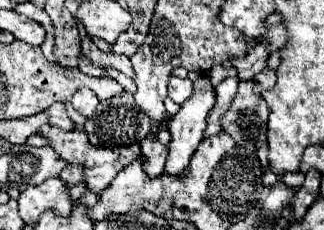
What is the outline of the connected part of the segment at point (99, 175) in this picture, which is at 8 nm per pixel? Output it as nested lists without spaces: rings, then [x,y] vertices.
[[[44,125],[38,135],[46,137],[48,139],[48,145],[60,155],[60,159],[64,159],[66,163],[70,165],[82,165],[84,167],[84,183],[86,183],[86,189],[88,191],[94,191],[94,193],[100,193],[104,191],[112,179],[124,169],[128,167],[132,161],[140,159],[140,147],[136,145],[130,145],[130,147],[114,147],[114,149],[104,149],[104,147],[94,147],[88,143],[88,137],[84,131],[62,131],[62,129],[56,129],[52,125]]]

